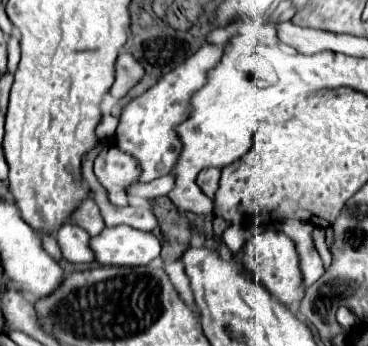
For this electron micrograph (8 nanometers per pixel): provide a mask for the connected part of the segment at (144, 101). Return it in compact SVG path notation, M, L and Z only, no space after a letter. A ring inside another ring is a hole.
M204 45L200 51L196 51L192 57L188 57L184 63L174 67L172 71L164 73L156 85L152 85L148 91L138 95L136 99L128 101L122 107L120 121L114 133L114 143L120 151L128 153L136 159L140 167L138 183L152 181L160 175L168 175L180 155L180 139L176 139L176 123L182 123L190 115L190 97L192 91L198 91L204 85L206 71L212 69L222 55L222 45Z

